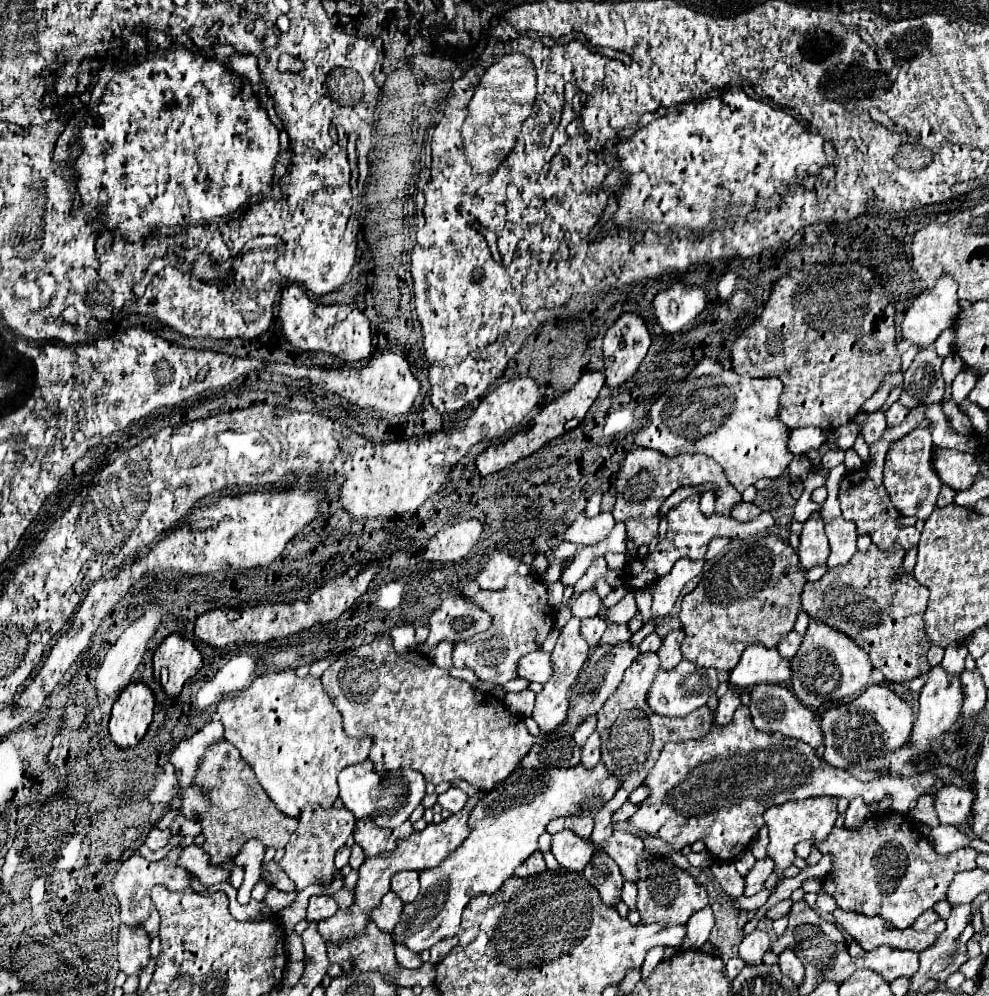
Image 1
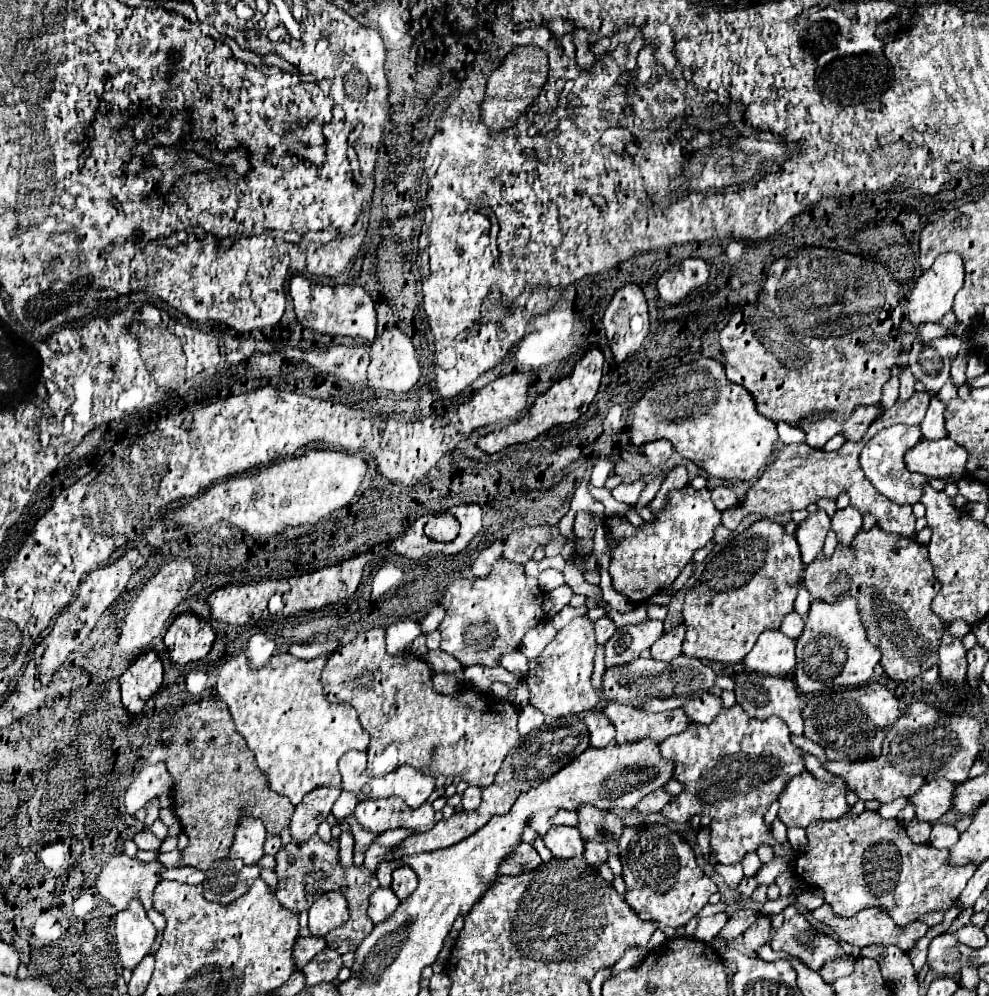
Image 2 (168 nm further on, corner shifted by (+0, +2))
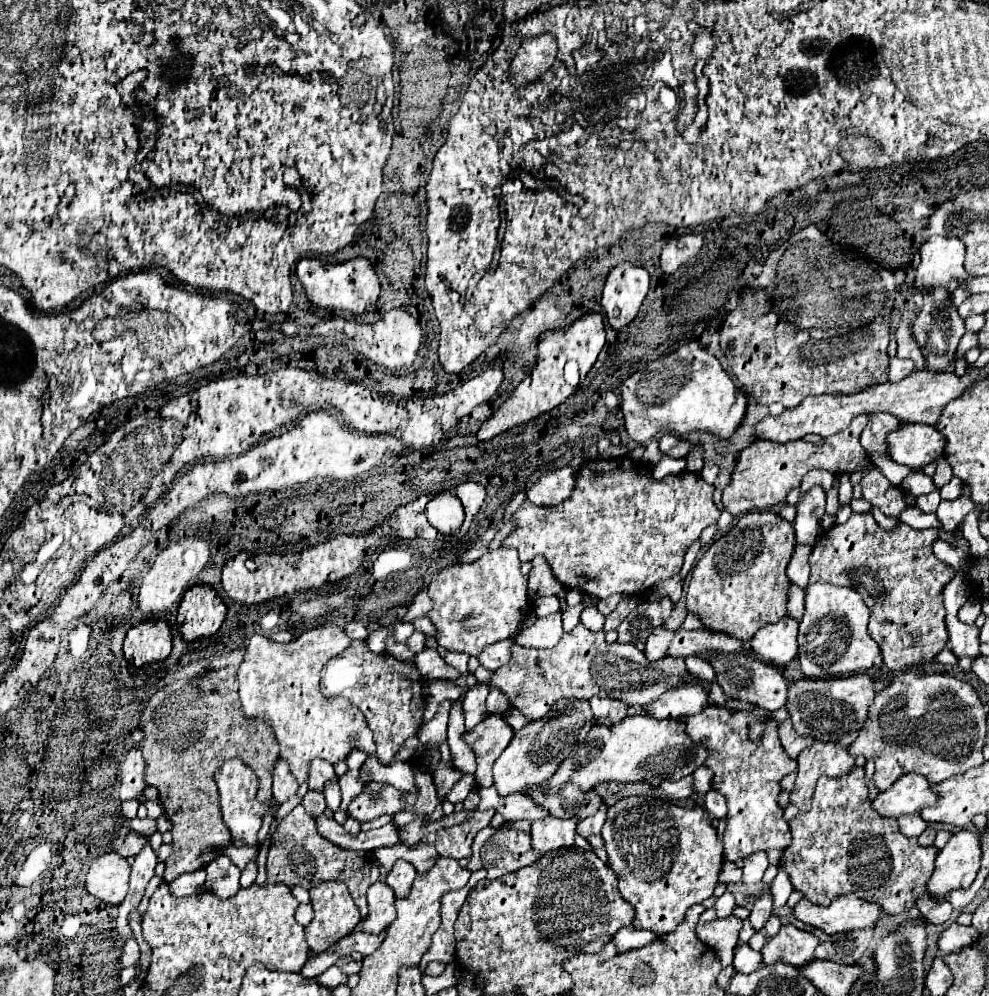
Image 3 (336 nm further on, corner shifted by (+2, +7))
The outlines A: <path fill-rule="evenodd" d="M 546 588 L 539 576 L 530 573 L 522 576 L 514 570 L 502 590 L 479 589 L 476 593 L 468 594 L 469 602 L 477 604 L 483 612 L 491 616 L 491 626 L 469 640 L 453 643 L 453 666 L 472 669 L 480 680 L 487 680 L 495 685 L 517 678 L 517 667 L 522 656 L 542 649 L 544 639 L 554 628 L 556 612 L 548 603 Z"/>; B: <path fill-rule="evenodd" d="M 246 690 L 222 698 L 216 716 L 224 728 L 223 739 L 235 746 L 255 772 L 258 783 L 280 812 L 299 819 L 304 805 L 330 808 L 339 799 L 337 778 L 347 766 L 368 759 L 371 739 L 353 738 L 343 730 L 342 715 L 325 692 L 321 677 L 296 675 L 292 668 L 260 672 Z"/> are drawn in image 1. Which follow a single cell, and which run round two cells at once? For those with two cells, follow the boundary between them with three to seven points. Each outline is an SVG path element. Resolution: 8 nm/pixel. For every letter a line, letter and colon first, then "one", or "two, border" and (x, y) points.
A: one
B: one

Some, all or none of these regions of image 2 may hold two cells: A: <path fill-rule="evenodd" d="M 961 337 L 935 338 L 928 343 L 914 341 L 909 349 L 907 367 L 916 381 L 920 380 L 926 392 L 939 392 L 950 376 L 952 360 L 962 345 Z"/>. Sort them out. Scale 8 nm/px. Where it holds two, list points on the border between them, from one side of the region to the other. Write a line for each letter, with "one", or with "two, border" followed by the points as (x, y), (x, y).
A: one

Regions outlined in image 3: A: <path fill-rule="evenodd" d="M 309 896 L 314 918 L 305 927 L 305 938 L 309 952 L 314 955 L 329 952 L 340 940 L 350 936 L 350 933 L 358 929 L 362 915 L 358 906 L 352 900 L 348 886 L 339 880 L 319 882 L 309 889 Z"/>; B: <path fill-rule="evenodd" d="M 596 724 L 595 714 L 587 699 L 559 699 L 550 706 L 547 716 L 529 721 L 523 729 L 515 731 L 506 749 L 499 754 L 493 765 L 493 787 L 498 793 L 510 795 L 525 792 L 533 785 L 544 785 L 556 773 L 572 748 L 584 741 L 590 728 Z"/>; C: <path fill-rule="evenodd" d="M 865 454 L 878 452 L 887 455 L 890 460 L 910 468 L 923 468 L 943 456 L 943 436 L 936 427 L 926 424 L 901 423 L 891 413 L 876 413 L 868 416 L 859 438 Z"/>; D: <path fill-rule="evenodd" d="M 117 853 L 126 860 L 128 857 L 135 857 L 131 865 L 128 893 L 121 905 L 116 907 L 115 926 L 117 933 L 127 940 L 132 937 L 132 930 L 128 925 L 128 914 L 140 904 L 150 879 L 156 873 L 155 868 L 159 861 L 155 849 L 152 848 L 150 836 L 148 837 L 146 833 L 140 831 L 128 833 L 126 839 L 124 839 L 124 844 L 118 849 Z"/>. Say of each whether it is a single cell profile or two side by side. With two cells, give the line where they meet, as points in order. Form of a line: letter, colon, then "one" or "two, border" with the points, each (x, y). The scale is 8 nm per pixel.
A: one
B: one
C: two, border (901, 423), (885, 438), (887, 453)
D: two, border (136, 834), (143, 841), (135, 856)

